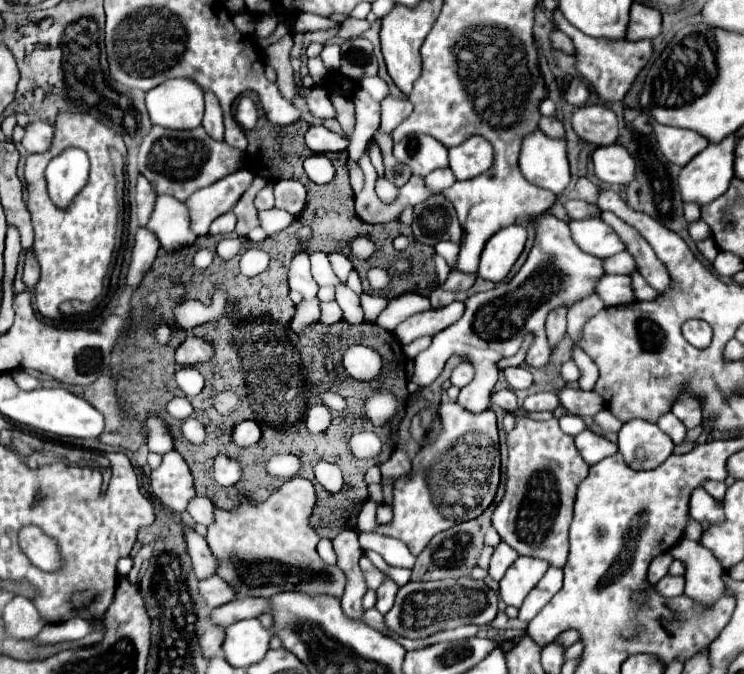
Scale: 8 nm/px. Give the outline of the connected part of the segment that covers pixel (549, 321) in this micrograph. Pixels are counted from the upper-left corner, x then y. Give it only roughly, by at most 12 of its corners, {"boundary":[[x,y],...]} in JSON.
{"boundary":[[566,307],[546,317],[546,333],[556,347],[566,333]]}

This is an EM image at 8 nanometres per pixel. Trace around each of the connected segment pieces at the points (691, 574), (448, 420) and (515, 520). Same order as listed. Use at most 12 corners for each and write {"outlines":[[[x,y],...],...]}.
{"outlines":[[[696,541],[670,551],[686,565],[684,593],[704,605],[726,589],[716,557]],[[440,403],[438,439],[394,483],[394,519],[370,499],[358,534],[418,555],[478,517],[500,483],[496,415]],[[514,391],[506,493],[492,525],[518,555],[564,567],[590,465],[558,419]]]}

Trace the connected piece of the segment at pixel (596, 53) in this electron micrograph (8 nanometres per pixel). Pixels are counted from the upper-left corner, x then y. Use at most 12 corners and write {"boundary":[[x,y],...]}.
{"boundary":[[556,9],[576,67],[600,99],[622,101],[652,41],[592,39]]}

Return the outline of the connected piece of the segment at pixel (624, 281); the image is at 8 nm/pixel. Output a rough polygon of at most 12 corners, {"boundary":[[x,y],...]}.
{"boundary":[[604,275],[594,293],[608,305],[634,299],[628,275]]}

